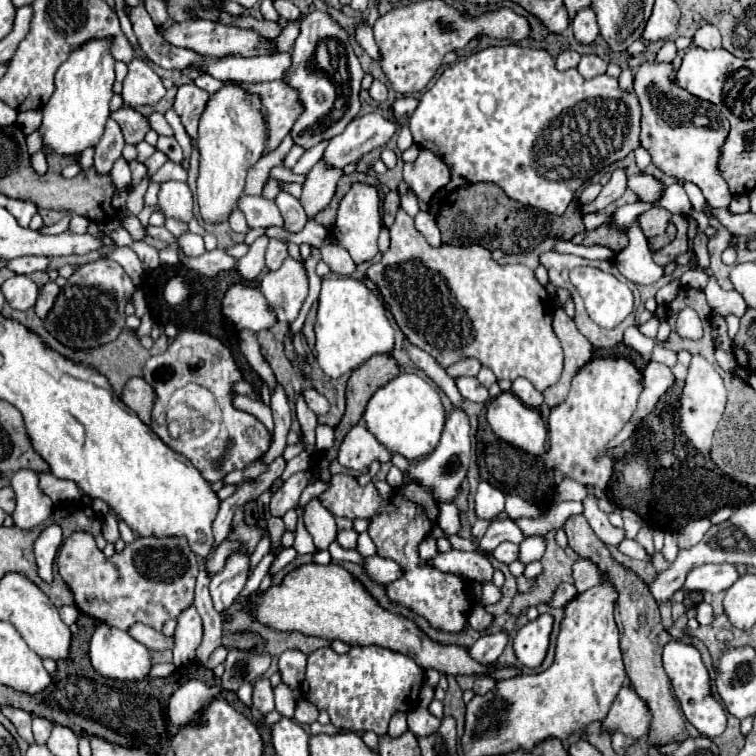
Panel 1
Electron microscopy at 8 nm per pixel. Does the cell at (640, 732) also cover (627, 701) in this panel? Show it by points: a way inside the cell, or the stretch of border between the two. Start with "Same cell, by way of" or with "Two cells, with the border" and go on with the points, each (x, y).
Same cell, by way of (631, 718)

